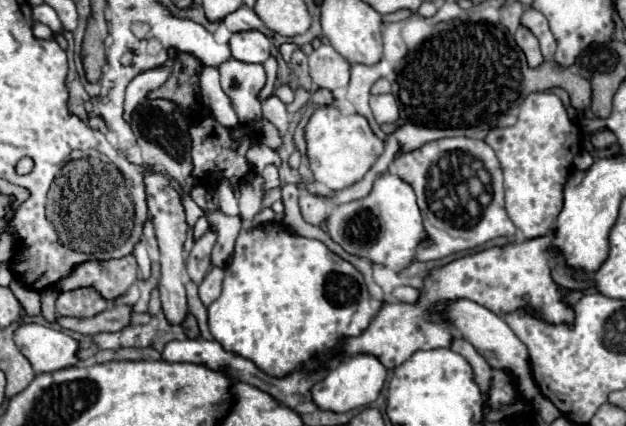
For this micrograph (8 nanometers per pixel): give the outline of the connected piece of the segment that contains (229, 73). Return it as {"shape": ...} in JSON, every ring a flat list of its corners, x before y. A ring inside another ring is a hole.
{"shape":[[230,58,220,66,222,90,232,100,232,108,242,124,254,124,262,118,260,90,266,84,266,72,262,64,246,64]]}

